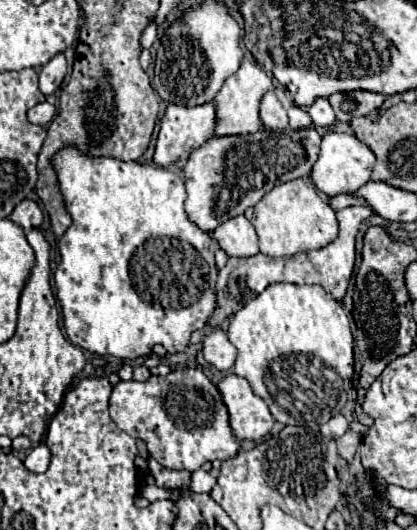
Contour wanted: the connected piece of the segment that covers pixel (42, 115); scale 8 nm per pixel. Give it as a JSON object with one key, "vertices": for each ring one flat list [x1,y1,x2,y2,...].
{"vertices":[[42,102,42,104,36,104,34,108,28,110,28,120,38,126,48,126,50,120,54,118,54,112,56,112,56,108,52,104]]}

